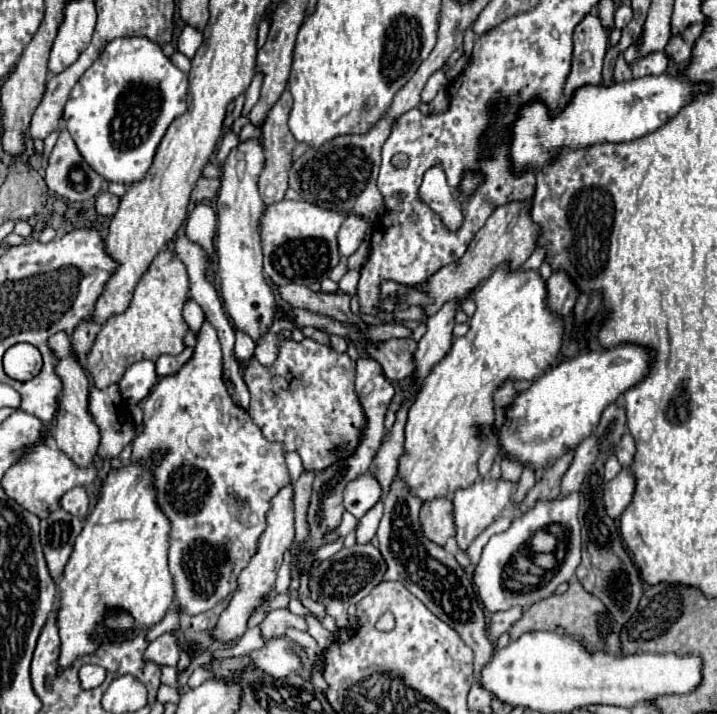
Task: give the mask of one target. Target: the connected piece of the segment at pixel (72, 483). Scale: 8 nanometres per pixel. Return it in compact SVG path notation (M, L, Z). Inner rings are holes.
M43 430L41 440L35 442L33 446L27 446L21 458L5 472L1 486L5 488L9 498L13 498L25 510L37 514L39 518L47 518L53 510L59 508L59 500L67 490L77 486L89 486L97 478L97 474L99 472L95 468L95 462L91 462L87 468L79 468L65 452L61 452L51 442L51 432Z

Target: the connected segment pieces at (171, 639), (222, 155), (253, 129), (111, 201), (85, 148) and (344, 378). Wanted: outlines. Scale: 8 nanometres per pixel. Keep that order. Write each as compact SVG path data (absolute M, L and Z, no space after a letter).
M165 632L155 638L145 650L145 658L157 662L159 666L177 666L179 662L179 646L173 632Z
M231 130L227 134L235 134L236 137L228 137L227 135L222 137L218 150L216 152L216 158L222 163L226 160L232 149L234 149L240 143L236 132Z
M247 124L243 126L243 130L241 130L239 138L241 138L243 142L245 142L245 140L259 140L259 144L263 144L263 138L261 138L261 130L259 130L257 126L253 126L253 124Z
M109 192L99 194L97 200L95 200L95 210L97 210L99 216L107 216L107 218L111 218L111 216L115 214L117 206L119 206L119 198L113 196L113 194L109 194Z
M115 38L109 42L99 58L79 78L65 104L63 120L71 132L81 156L105 180L133 184L139 182L155 156L155 150L167 132L169 124L187 110L187 74L181 72L163 52L161 46L149 38Z
M279 338L277 344L279 354L271 366L259 364L257 358L251 358L243 366L243 380L251 392L251 404L247 412L251 420L265 432L267 440L281 442L285 452L297 452L305 470L323 472L329 468L329 464L337 464L339 460L345 460L345 456L353 456L367 424L365 412L355 392L355 362L347 354L339 354L331 346L319 344L311 338L303 338L301 342Z

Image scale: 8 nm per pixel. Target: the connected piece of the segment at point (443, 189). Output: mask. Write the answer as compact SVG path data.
M439 164L425 172L425 178L423 178L423 184L421 184L421 198L435 212L441 214L443 224L449 230L457 230L461 226L461 222L463 222L461 208L459 208L457 200L453 198L453 190L449 188L449 184L445 180L445 172L441 170Z

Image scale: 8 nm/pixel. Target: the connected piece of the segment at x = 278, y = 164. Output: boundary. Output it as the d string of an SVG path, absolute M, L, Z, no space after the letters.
M285 90L281 94L281 98L271 106L265 122L263 122L263 138L265 138L265 158L267 158L267 166L263 168L263 172L259 174L259 194L263 198L265 204L273 204L273 202L279 202L283 196L285 196L285 190L287 190L287 170L291 168L291 150L297 146L297 140L293 140L291 132L289 132L289 126L287 126L287 118L289 118L289 112L291 112L291 104L293 104L293 98L291 98L291 92Z

